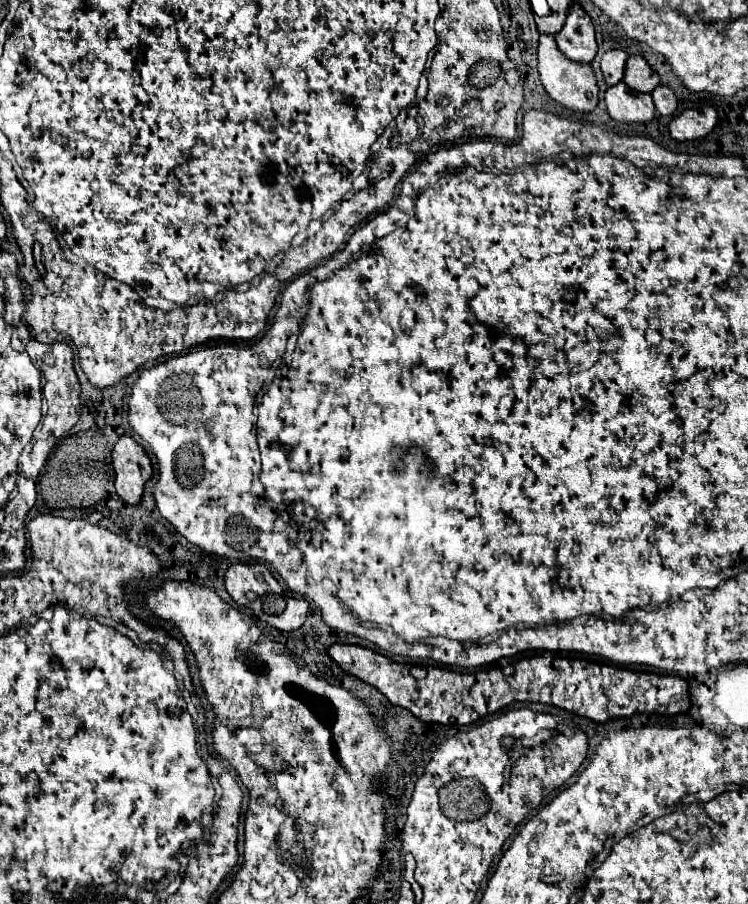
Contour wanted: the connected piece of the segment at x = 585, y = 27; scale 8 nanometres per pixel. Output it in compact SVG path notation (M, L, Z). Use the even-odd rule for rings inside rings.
M578 2L570 6L564 28L556 34L560 52L574 62L592 62L596 56L596 32L590 16Z

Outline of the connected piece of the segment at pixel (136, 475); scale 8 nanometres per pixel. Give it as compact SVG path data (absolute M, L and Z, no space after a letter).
M124 434L112 450L112 464L116 472L116 494L126 504L140 504L144 484L152 478L152 462L144 448Z

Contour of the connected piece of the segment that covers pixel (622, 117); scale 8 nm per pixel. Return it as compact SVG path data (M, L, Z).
M624 82L610 86L604 98L608 114L618 122L650 122L656 116L652 96L634 92Z

